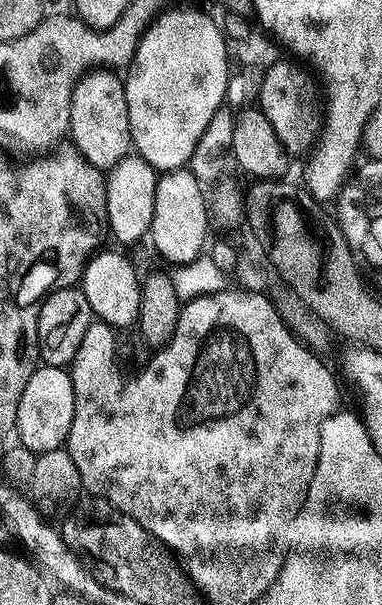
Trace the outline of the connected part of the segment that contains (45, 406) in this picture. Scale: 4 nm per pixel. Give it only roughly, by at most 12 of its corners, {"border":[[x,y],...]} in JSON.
{"border":[[39,365],[16,409],[17,442],[37,456],[72,429],[69,370]]}

